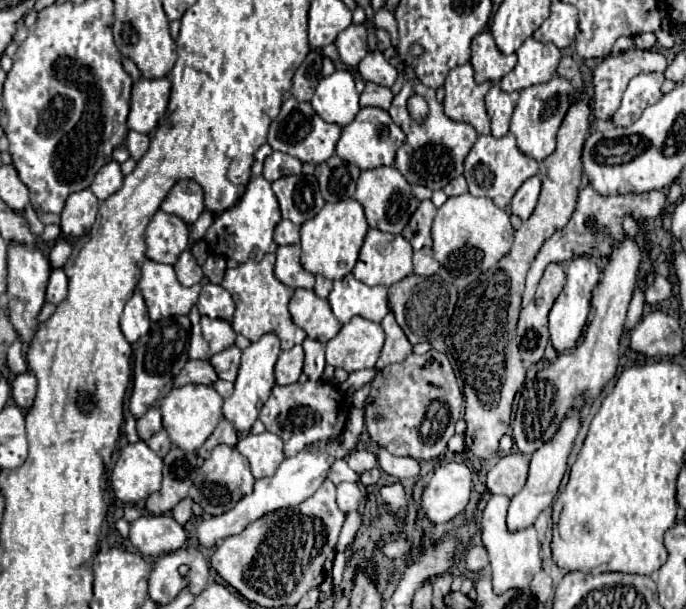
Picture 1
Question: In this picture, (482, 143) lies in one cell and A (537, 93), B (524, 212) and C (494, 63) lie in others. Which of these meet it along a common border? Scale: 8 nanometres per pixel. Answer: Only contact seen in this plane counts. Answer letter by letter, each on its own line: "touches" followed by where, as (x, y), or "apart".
A: touches (520, 149)
B: touches (519, 187)
C: apart

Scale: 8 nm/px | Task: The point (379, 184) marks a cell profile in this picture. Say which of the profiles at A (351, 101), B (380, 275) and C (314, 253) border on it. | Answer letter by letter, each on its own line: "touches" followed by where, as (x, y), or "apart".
A: apart
B: touches (384, 231)
C: touches (363, 210)

